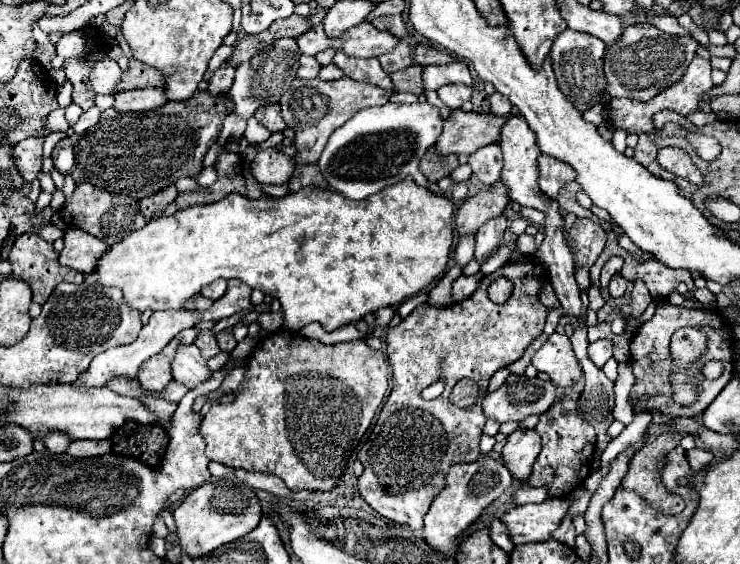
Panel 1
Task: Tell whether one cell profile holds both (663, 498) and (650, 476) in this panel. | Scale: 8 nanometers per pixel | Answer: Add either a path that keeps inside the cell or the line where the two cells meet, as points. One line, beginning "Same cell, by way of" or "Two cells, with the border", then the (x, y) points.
Same cell, by way of (657, 494)

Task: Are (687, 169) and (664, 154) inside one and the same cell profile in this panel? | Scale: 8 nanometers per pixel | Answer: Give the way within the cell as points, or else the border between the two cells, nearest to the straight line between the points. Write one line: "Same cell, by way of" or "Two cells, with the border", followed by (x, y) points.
Same cell, by way of (687, 165)

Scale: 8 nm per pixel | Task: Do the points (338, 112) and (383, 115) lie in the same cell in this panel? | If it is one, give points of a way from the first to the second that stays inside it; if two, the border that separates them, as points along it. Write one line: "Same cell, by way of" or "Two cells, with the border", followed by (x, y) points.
Two cells, with the border (317, 163), (324, 146), (327, 144), (332, 132), (336, 131), (336, 128), (351, 120), (352, 116), (361, 112), (364, 108), (383, 106), (389, 101)

